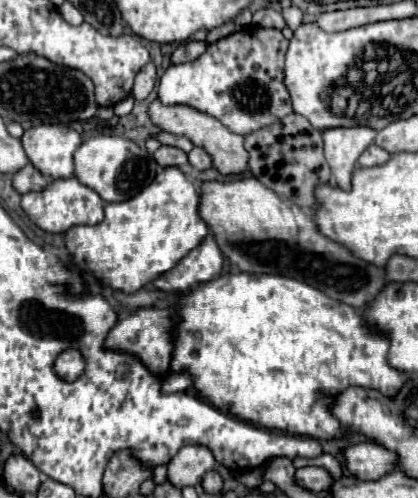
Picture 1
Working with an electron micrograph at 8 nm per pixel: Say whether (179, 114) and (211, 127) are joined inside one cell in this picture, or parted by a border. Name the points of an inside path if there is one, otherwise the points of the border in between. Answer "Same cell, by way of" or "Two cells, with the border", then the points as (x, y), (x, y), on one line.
Same cell, by way of (195, 121)

